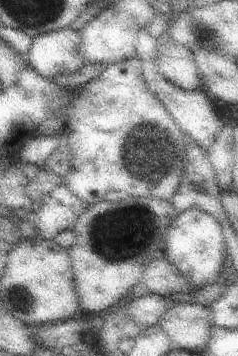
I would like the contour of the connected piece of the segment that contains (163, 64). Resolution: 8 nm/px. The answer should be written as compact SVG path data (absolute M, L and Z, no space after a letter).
M157 39L157 66L174 85L205 91L195 53L188 44L166 44Z

